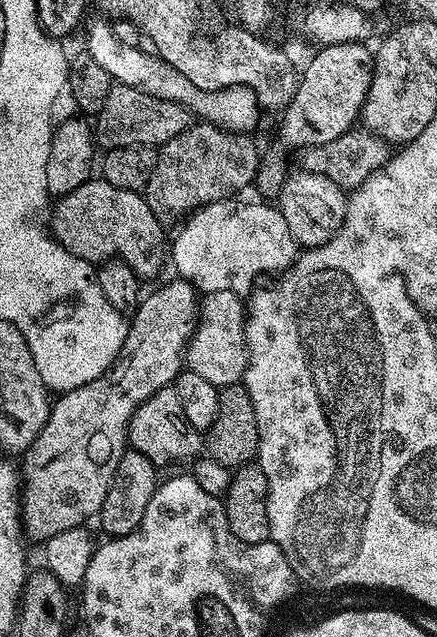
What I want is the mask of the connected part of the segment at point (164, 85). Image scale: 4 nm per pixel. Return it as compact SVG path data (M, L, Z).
M99 18L94 20L88 29L86 53L92 56L94 61L106 70L106 73L110 73L117 84L138 88L162 100L174 101L183 105L193 116L200 118L203 122L213 123L228 131L255 132L262 108L251 89L248 87L226 87L222 90L198 89L192 81L179 73L175 64L163 56L144 51L141 46L124 43L116 37L112 23L105 18Z

